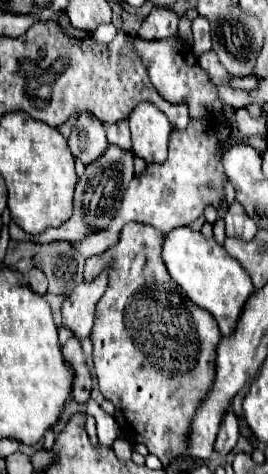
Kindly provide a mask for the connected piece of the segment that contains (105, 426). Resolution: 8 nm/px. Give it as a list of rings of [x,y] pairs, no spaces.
[[[92,398],[87,402],[87,414],[96,420],[98,430],[98,442],[102,446],[111,447],[119,434],[119,426],[113,415],[106,414],[104,410]]]

